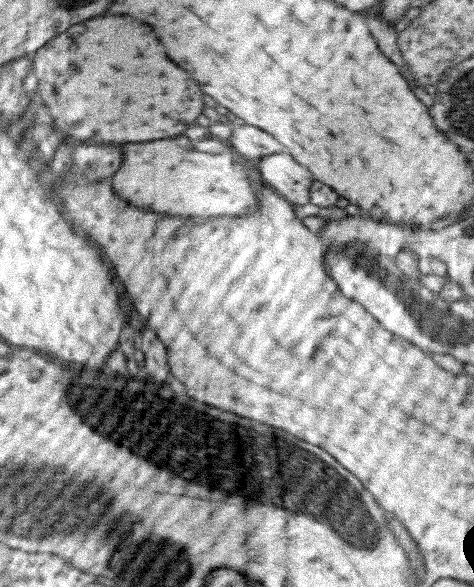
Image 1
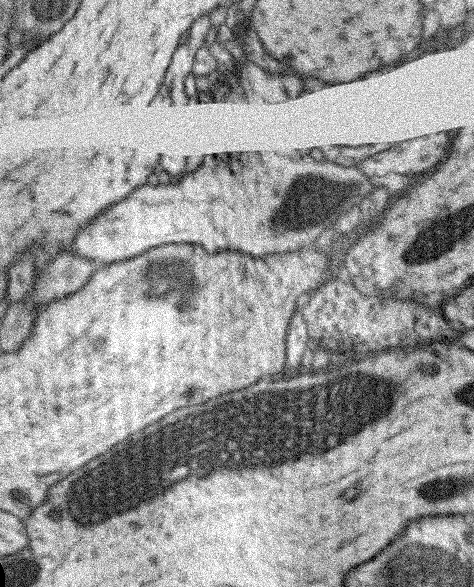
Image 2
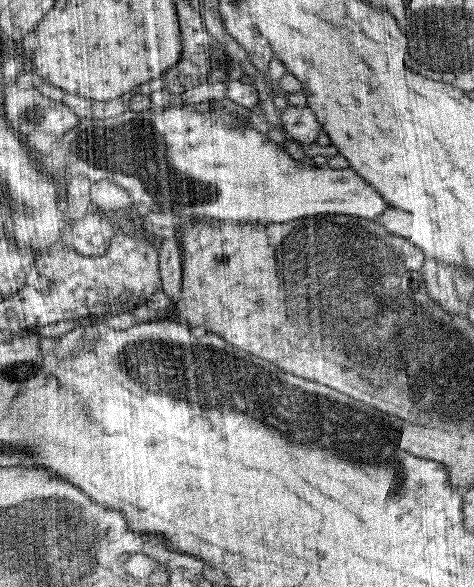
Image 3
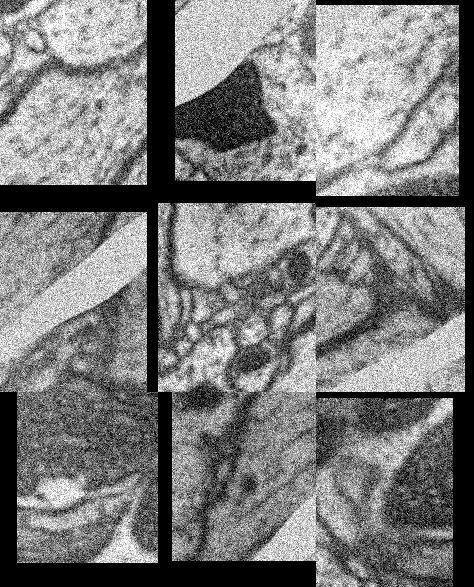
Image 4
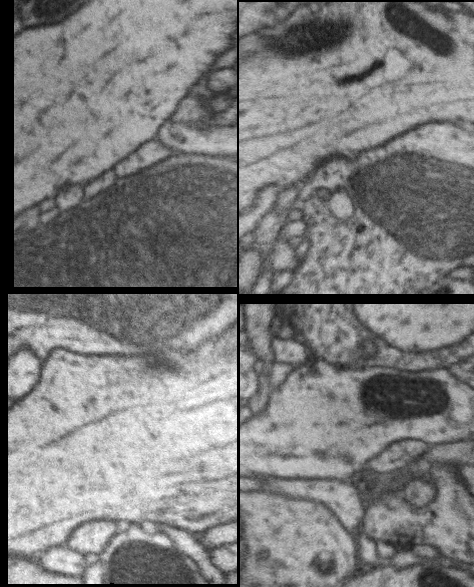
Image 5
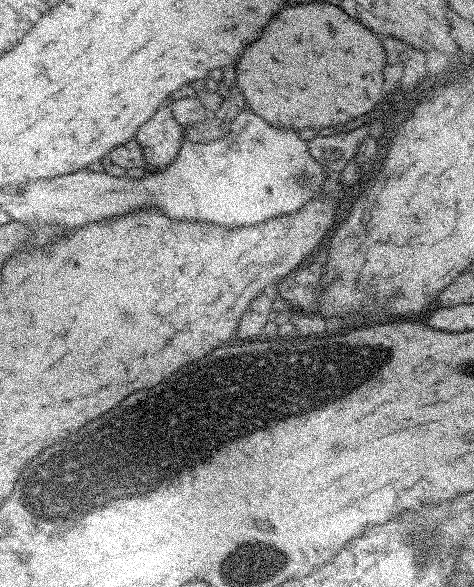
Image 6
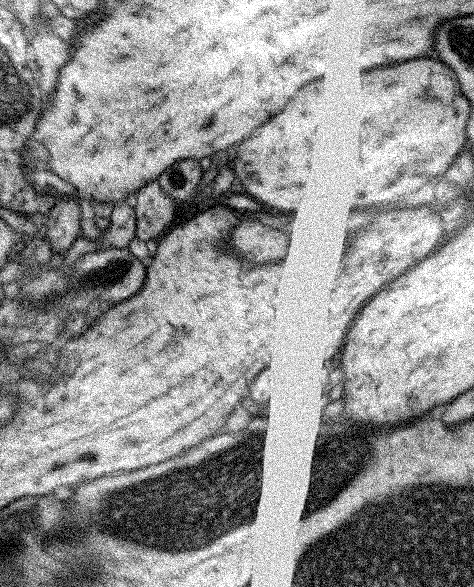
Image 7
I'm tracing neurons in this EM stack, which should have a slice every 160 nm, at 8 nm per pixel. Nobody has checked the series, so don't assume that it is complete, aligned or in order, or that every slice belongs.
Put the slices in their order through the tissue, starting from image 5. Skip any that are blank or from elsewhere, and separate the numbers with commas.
5, 3, 2, 6, 1, 7, 4

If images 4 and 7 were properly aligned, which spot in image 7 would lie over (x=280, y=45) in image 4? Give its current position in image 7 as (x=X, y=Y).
(x=92, y=506)

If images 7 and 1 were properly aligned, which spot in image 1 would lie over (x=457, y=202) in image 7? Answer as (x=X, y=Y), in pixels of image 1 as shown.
(x=41, y=147)

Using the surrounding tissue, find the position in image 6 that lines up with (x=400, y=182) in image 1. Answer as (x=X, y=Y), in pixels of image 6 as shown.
(x=15, y=139)

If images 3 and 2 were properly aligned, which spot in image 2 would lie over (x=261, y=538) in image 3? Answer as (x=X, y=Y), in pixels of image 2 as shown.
(x=217, y=563)

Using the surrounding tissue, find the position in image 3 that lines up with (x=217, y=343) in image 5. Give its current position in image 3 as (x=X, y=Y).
(x=277, y=384)

